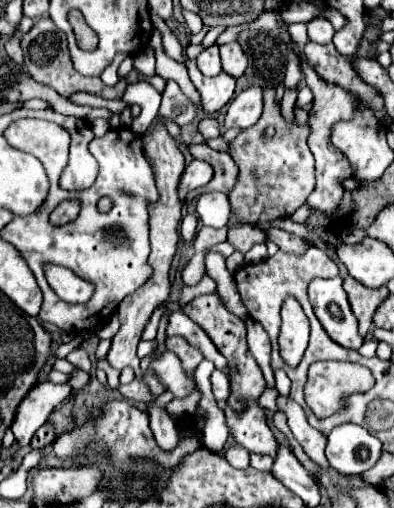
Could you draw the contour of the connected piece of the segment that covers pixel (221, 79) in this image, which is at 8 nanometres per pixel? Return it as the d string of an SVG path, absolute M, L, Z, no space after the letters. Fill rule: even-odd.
M188 59L186 67L188 67L188 73L190 73L190 81L194 83L196 91L200 93L202 111L204 113L218 113L232 99L236 79L226 75L226 73L220 73L216 77L204 77L196 69L194 59Z

